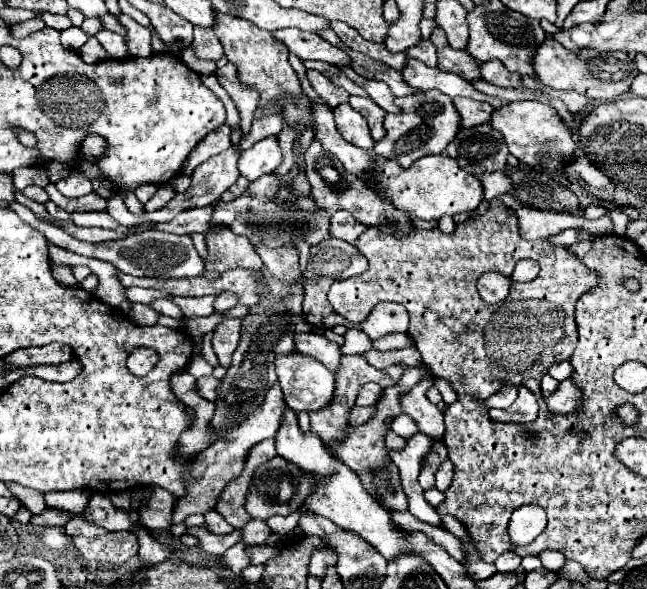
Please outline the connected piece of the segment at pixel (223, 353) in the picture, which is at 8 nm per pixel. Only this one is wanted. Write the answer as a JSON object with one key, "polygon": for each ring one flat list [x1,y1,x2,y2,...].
{"polygon":[[226,318,222,324,218,324,214,338,212,338,212,350,218,356,220,366,228,368,230,366,230,356,236,350,238,342,240,342,240,318,232,320]]}

